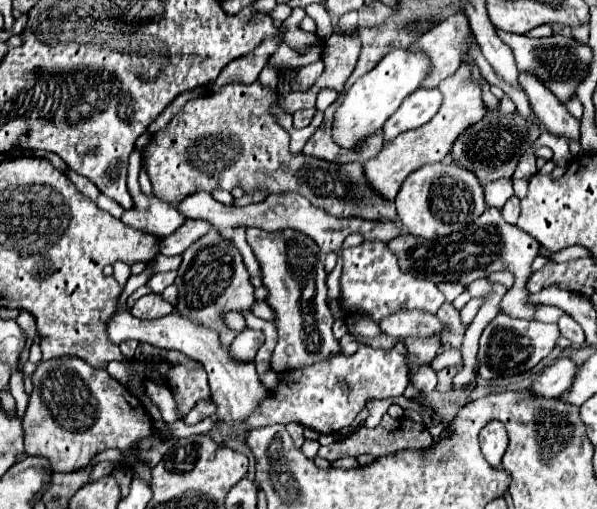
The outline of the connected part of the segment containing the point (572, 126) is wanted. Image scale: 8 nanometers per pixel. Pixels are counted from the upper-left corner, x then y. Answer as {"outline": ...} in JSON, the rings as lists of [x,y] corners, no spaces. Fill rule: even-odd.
{"outline":[[[519,73],[517,77],[521,89],[529,95],[533,115],[545,125],[553,135],[563,135],[567,139],[579,139],[581,121],[573,119],[563,103],[531,73]]]}

